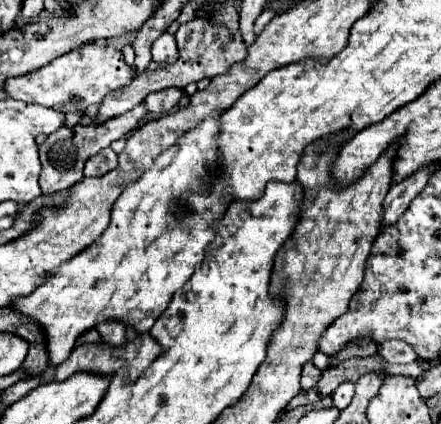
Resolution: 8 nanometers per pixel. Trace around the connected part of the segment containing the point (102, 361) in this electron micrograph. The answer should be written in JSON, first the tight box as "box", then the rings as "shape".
{"box":[54,335,160,381],"shape":[[[138,335],[132,343],[126,343],[124,347],[106,347],[104,343],[102,345],[80,345],[80,347],[74,347],[70,357],[60,363],[56,367],[56,373],[54,373],[54,381],[64,381],[68,379],[70,375],[74,373],[80,373],[80,371],[86,371],[86,373],[96,373],[96,375],[116,375],[122,367],[128,369],[128,381],[136,381],[144,369],[160,355],[160,345],[150,339],[150,335]]]}

